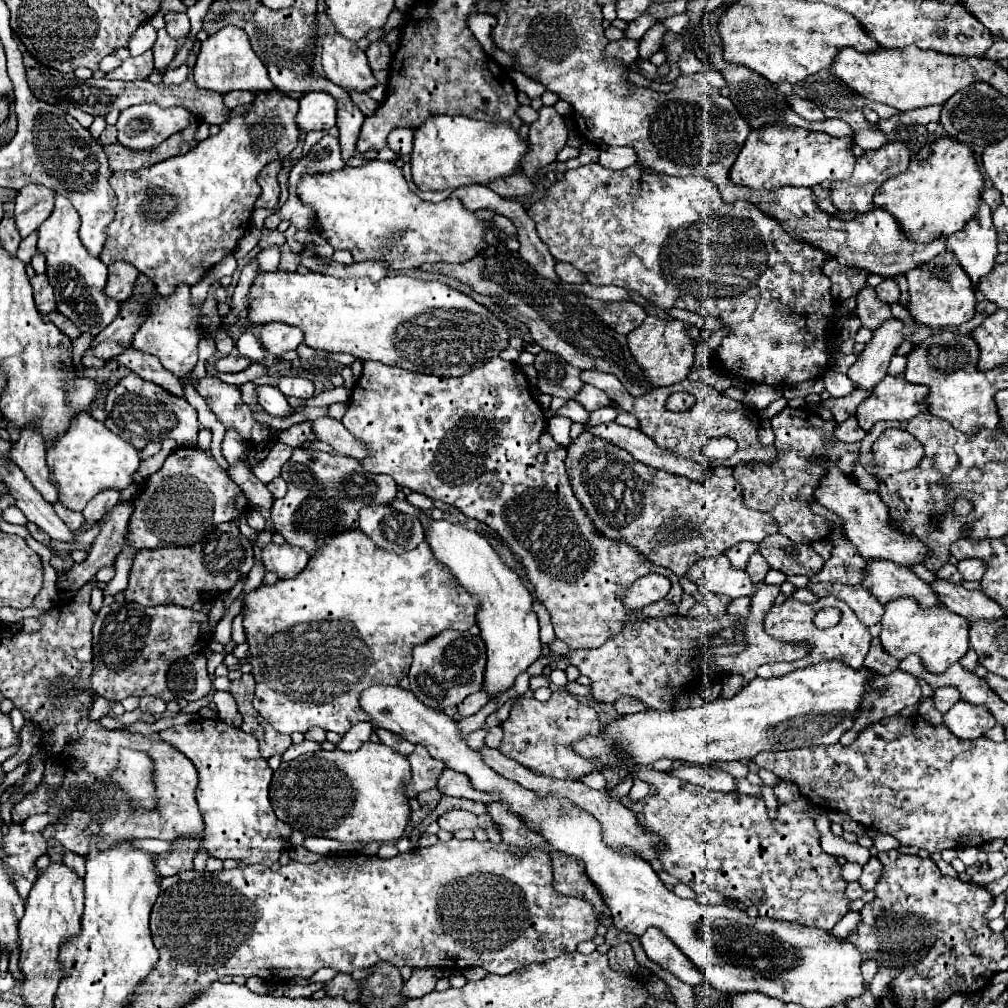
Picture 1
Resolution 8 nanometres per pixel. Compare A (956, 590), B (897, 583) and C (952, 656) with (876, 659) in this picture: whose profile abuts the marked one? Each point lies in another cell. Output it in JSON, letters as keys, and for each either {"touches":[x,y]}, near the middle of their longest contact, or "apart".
{"A":"apart","B":"apart","C":{"touches":[886,650]}}

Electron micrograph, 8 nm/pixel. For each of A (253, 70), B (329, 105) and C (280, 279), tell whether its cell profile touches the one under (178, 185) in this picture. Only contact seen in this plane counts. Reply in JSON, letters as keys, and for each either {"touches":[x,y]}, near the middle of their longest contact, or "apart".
{"A":{"touches":[265,91]},"B":{"touches":[295,116]},"C":"apart"}

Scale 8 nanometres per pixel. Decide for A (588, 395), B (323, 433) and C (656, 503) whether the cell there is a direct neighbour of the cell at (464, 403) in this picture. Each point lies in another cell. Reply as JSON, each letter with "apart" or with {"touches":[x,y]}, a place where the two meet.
{"A":"apart","B":{"touches":[355,437]},"C":{"touches":[602,533]}}

